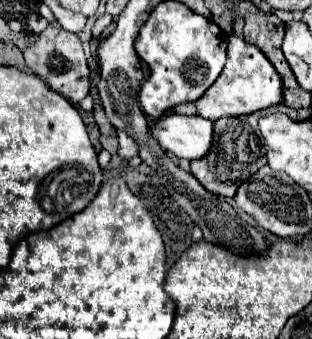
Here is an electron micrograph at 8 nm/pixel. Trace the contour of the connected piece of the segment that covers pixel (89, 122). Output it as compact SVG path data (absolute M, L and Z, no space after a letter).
M78 106L78 110L80 110L82 118L84 118L84 124L86 124L86 128L88 128L88 134L90 134L90 140L92 140L96 152L100 152L100 150L102 150L102 146L100 146L100 142L98 142L98 140L100 140L100 132L98 132L98 126L96 126L96 122L94 122L94 118L92 118L92 112L84 112L80 106Z

